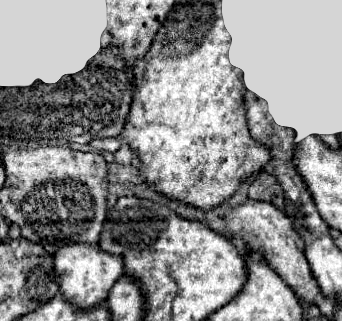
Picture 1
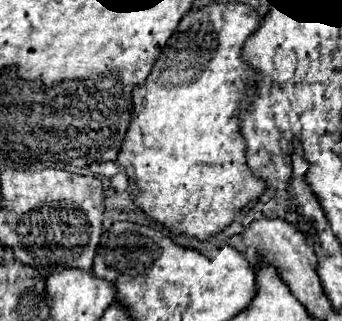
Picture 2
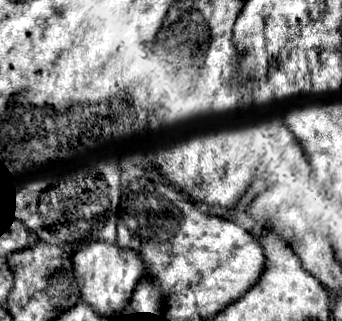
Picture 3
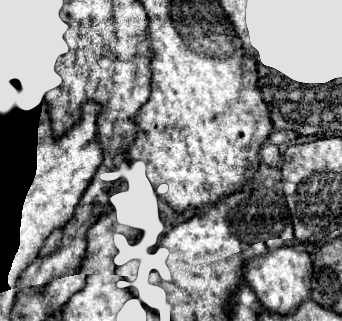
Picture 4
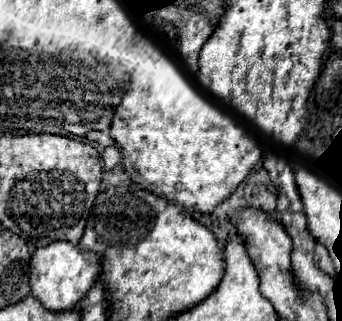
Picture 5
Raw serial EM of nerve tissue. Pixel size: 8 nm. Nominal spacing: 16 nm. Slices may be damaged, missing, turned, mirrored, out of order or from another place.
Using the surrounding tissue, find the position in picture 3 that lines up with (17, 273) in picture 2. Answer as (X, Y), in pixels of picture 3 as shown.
(43, 253)

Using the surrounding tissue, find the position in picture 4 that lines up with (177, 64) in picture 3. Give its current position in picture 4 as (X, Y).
(202, 30)

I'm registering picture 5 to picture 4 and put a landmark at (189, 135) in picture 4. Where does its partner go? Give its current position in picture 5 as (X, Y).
(196, 138)

